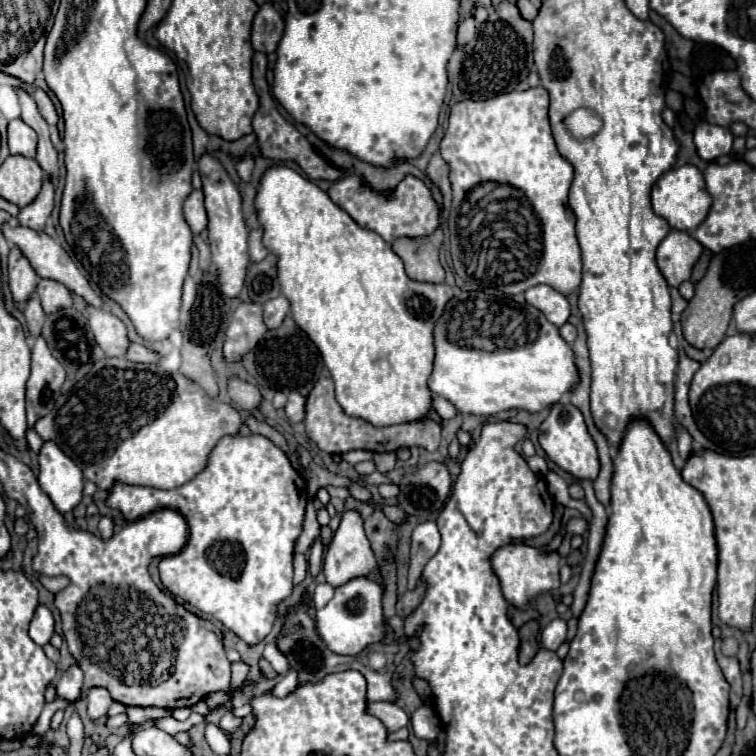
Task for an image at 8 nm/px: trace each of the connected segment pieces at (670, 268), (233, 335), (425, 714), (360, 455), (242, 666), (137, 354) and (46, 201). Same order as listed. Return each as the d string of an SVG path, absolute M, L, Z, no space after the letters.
M670 231L656 251L656 263L670 287L690 279L692 267L702 253L702 245L686 231Z
M242 301L234 315L232 321L226 329L224 337L224 347L222 355L224 361L242 361L250 351L256 349L258 341L266 335L266 323L262 317L262 305Z
M422 705L418 711L414 711L414 715L410 717L412 723L412 731L418 739L426 739L426 741L434 741L438 737L438 719L432 715L432 709L428 705Z
M348 451L342 455L342 459L346 459L350 465L356 465L360 461L370 461L374 457L372 451Z
M238 661L238 663L232 663L232 685L238 687L250 673L250 665L244 663L244 661Z
M138 343L130 345L130 351L128 351L126 357L130 361L136 361L136 363L160 363L162 361L162 357L156 351L152 351L144 345L138 345Z
M46 179L42 185L42 191L34 199L34 203L20 209L18 223L24 227L30 227L30 229L44 229L46 219L52 213L52 207L54 207L54 185L50 183L50 179Z

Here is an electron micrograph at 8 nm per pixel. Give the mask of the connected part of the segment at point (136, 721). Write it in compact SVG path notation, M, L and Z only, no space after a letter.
M128 707L126 715L128 715L128 725L132 725L134 729L146 723L154 723L156 719L166 719L172 715L172 711L160 707Z

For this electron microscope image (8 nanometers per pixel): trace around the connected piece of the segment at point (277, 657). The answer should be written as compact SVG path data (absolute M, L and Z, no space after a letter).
M268 643L268 645L266 645L266 649L264 649L264 657L272 663L272 667L274 667L280 675L284 675L284 673L288 671L286 657L276 649L276 645L274 645L274 643Z

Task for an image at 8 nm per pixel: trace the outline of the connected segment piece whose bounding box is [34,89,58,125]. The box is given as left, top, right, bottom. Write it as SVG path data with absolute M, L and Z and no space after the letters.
M34 89L34 101L38 105L40 115L46 119L46 123L48 125L56 125L58 123L58 115L56 115L56 109L54 109L54 103L50 101L50 97L42 89Z

